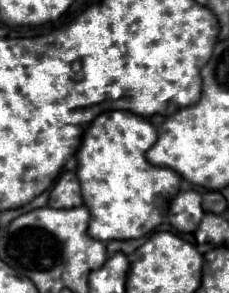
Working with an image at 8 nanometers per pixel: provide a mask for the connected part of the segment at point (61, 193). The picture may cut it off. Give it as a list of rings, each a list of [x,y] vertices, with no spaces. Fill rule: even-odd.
[[[64,171],[58,181],[54,183],[50,191],[50,207],[56,209],[68,209],[68,207],[78,207],[82,205],[82,195],[80,195],[80,183],[76,179],[74,171]]]

